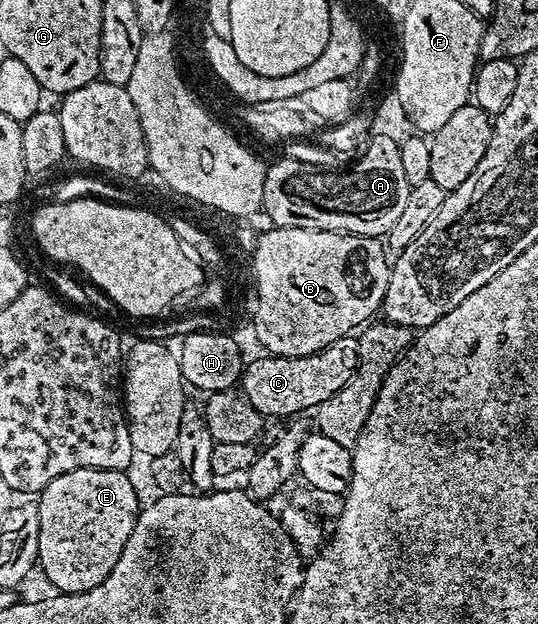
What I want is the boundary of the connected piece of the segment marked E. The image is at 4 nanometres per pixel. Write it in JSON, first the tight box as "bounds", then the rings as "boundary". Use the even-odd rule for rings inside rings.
{"bounds":[38,469,141,593],"boundary":[[[74,469],[65,475],[57,475],[43,492],[38,494],[39,518],[39,560],[38,568],[43,568],[52,590],[59,593],[87,593],[97,587],[113,571],[117,559],[121,559],[123,544],[135,526],[139,517],[141,500],[128,474],[121,469]]]}

